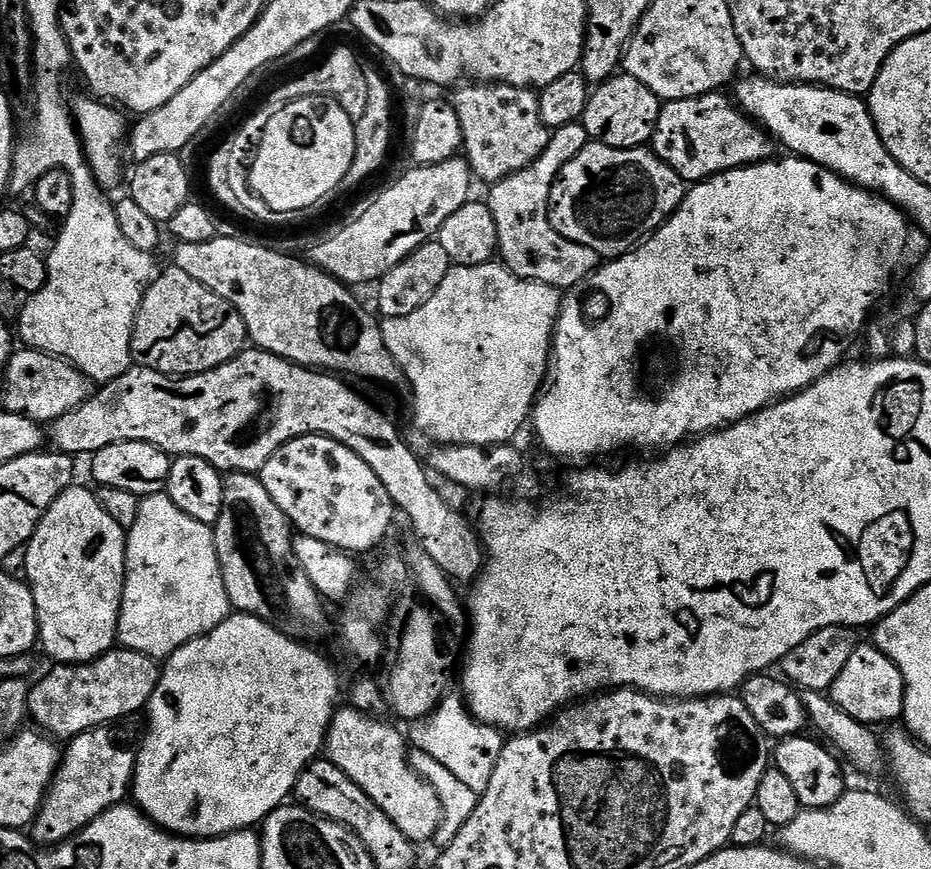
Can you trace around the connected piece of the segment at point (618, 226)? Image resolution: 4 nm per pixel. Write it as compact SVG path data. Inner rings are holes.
M590 142L583 148L577 156L570 162L566 162L566 166L562 166L562 170L558 174L558 178L554 182L554 186L550 190L550 202L548 203L548 217L554 226L554 230L558 234L562 234L562 238L566 238L575 244L582 246L590 246L590 250L594 250L601 258L615 258L623 256L624 253L633 251L641 242L648 239L652 233L657 232L659 228L671 218L680 204L684 201L686 195L686 181L678 175L670 166L666 166L666 162L658 159L655 152L647 147L643 148L611 148L605 144L597 144Z

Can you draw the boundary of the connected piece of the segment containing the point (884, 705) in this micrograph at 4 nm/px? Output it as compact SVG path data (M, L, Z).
M871 642L857 643L854 654L850 654L850 662L846 662L842 674L834 678L830 695L834 703L846 710L846 714L850 714L850 718L859 724L888 724L891 720L899 721L904 714L902 674L898 666L894 666L894 662L890 662L890 658L886 658L886 654L882 654L882 650L878 650Z

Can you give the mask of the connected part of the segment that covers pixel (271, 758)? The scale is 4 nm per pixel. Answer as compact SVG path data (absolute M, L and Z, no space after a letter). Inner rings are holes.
M230 614L214 630L194 638L172 656L167 657L160 670L158 686L146 709L148 728L146 724L146 731L140 742L140 751L136 754L136 770L132 774L130 789L135 807L139 808L156 827L172 833L173 836L193 838L225 836L231 832L243 832L263 825L266 817L275 808L281 807L287 801L284 800L287 796L293 795L298 774L302 774L305 766L321 755L332 716L342 700L342 684L340 688L340 676L336 673L335 666L322 653L315 652L312 648L315 647L292 639L285 632L279 632L274 626L259 620L257 616Z

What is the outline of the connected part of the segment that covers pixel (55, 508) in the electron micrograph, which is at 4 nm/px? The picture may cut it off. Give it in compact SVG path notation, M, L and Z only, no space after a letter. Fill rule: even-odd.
M79 486L70 487L46 510L23 553L23 575L36 603L36 617L40 627L38 644L41 649L44 647L50 659L56 660L52 662L60 666L85 664L113 651L118 640L116 631L124 593L127 553L126 529L118 526L118 522L114 522L114 518L102 510L99 495L95 491Z

